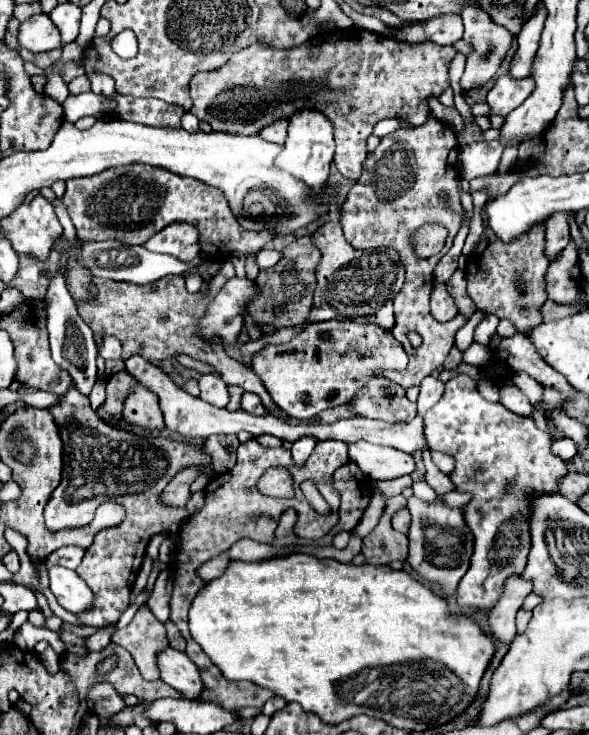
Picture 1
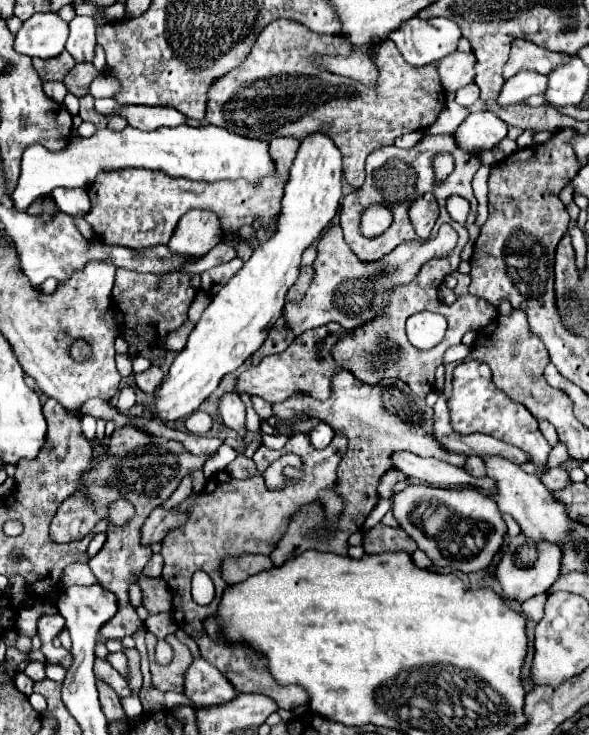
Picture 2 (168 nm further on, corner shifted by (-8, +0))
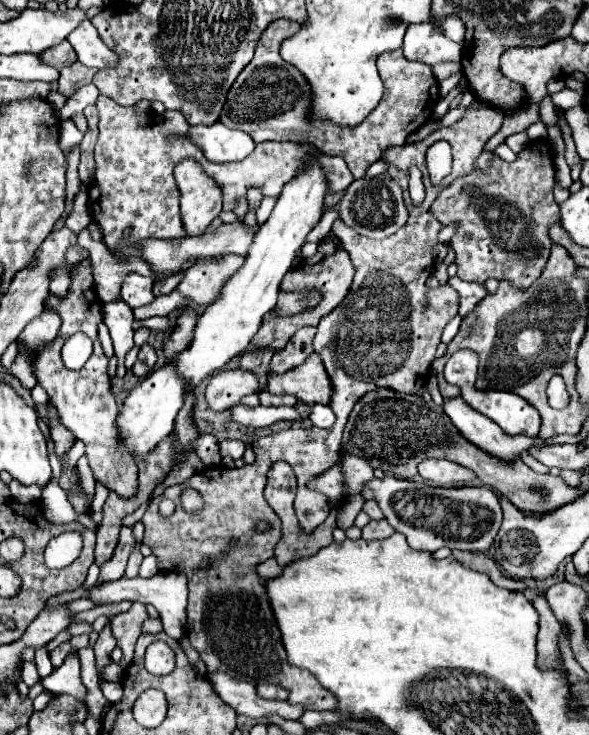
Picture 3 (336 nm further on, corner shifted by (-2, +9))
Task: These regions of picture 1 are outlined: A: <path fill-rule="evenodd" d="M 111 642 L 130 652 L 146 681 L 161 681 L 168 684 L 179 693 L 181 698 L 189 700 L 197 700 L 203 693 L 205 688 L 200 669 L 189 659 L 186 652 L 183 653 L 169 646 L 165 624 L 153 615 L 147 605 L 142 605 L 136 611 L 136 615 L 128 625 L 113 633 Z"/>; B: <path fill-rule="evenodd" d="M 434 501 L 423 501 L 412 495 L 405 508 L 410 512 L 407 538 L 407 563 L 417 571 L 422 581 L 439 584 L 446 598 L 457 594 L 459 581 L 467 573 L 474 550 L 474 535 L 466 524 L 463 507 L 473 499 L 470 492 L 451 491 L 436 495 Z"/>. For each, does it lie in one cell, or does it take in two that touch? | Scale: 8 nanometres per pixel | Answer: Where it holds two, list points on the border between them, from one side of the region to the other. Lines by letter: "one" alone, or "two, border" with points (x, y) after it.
A: two, border (168, 647), (156, 656), (160, 680)
B: two, border (442, 495), (443, 502), (447, 506), (462, 508)

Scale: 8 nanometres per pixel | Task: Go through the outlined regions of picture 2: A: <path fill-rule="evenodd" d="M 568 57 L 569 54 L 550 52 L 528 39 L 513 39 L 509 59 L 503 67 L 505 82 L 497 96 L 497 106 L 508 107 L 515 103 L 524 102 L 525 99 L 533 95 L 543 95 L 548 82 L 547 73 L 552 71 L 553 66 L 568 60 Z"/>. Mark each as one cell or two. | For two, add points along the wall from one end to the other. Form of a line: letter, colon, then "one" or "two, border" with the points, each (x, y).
A: two, border (546, 76), (535, 70), (523, 67), (505, 79)

